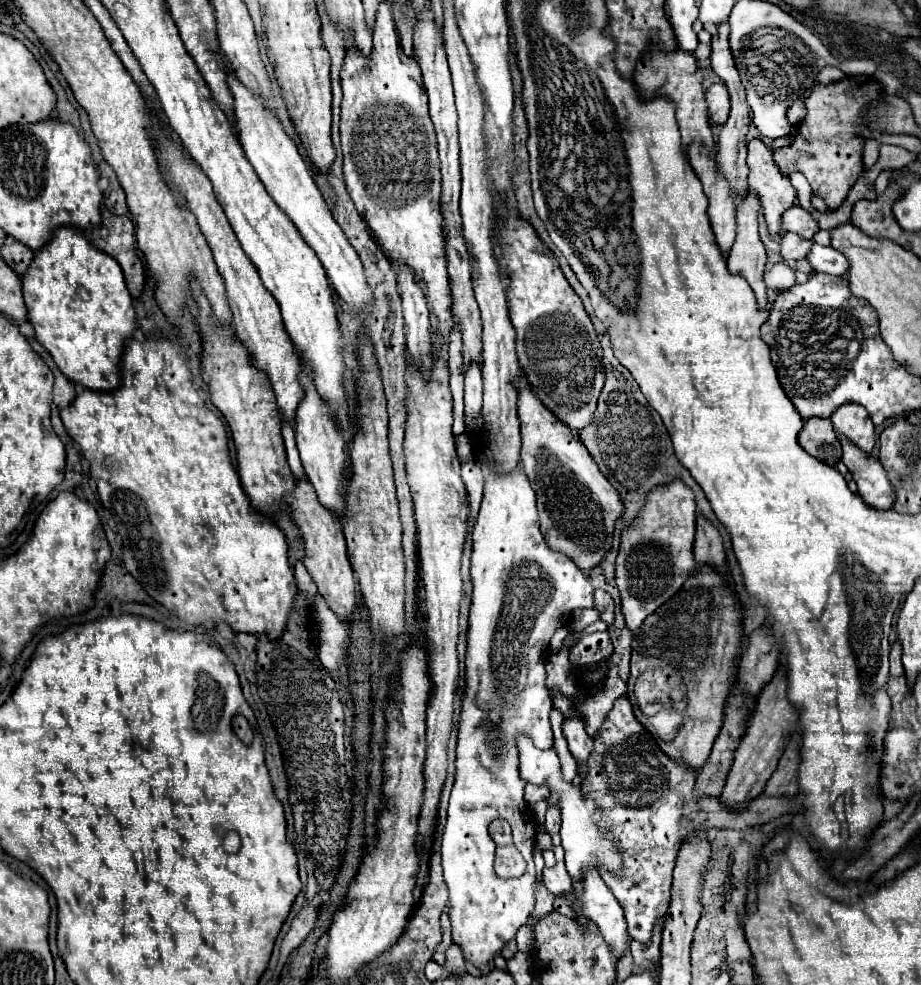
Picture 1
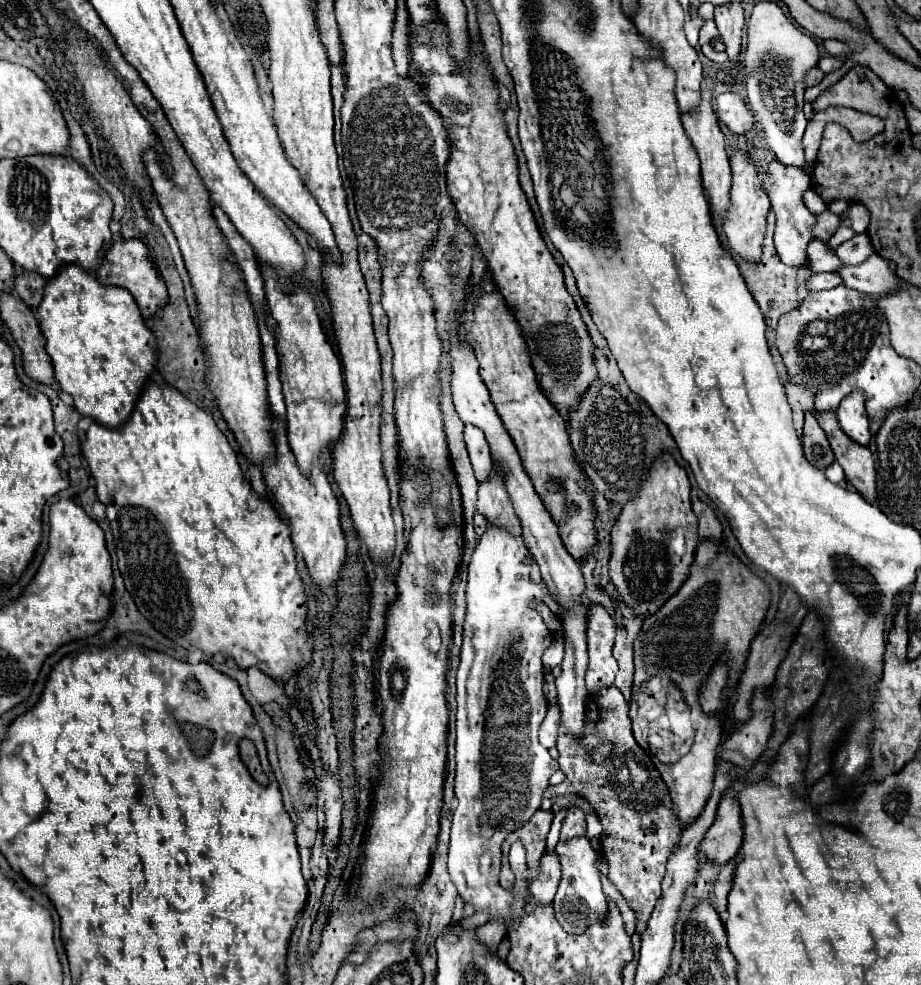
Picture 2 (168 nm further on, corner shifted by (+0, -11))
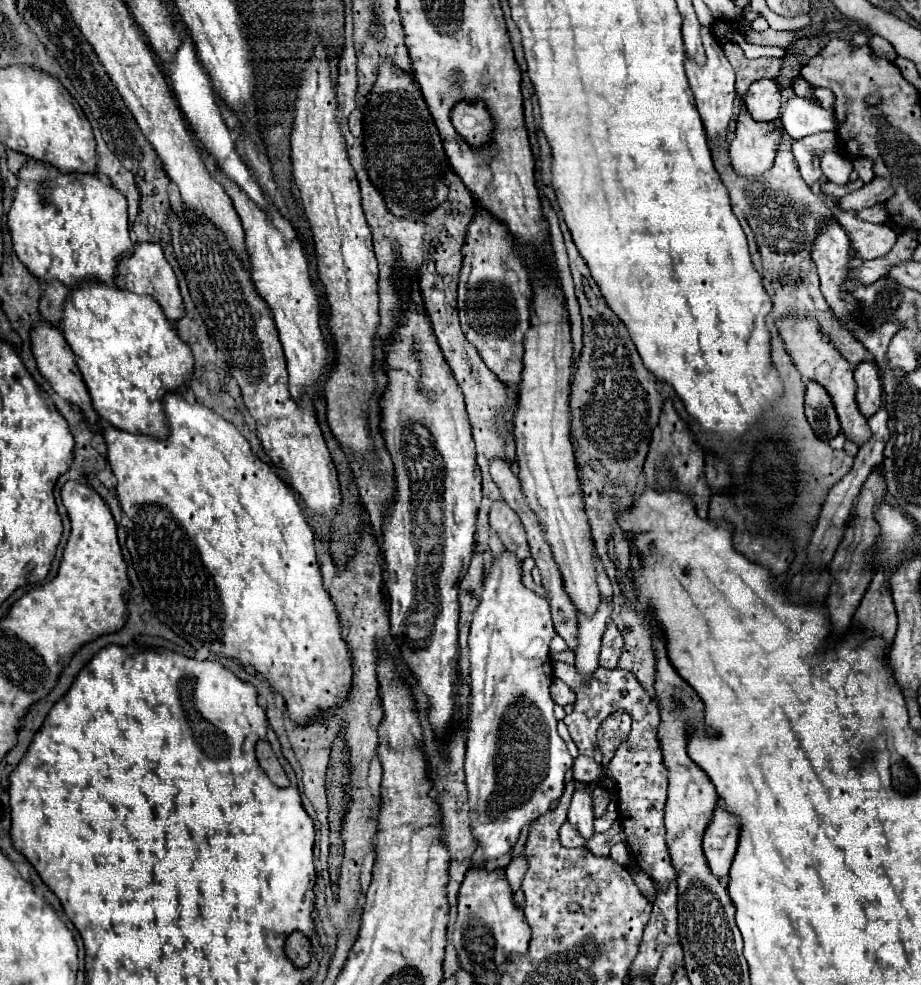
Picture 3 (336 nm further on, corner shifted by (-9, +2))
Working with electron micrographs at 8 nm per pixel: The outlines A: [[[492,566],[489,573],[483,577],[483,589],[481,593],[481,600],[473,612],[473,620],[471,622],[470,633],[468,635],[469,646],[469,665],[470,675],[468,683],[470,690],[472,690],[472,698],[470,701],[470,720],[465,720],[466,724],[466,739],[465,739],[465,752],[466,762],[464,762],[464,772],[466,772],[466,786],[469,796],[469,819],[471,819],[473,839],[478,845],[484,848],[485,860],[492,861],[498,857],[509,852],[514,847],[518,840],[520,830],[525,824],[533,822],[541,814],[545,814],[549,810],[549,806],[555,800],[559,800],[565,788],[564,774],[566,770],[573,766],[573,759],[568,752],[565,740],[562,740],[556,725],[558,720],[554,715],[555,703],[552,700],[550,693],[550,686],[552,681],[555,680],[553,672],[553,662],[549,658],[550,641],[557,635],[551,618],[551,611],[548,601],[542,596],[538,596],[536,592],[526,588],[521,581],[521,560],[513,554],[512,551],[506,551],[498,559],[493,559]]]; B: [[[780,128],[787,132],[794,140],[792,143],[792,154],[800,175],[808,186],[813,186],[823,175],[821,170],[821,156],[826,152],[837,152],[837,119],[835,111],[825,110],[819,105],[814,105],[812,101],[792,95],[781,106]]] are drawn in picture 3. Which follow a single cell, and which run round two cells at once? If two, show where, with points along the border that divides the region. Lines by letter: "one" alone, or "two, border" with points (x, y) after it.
A: one
B: two, border (836, 131), (817, 131), (794, 140)

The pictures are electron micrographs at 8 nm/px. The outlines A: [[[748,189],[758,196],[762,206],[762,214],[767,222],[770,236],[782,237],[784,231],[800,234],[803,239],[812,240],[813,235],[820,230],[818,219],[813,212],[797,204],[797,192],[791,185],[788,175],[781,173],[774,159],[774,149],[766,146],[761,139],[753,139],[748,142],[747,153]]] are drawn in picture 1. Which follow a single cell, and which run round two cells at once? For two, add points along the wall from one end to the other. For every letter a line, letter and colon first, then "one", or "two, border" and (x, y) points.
A: two, border (797, 204), (793, 205), (781, 217), (783, 231)

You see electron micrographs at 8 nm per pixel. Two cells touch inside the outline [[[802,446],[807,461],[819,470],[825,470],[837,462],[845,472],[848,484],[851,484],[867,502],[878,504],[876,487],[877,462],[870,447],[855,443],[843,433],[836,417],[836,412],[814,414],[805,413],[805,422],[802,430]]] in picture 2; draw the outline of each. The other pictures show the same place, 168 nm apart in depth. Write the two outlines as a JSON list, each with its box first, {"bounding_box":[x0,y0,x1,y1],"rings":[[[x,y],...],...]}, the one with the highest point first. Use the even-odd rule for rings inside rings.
[{"bounding_box":[816,412,878,504],"rings":[[[836,412],[816,414],[817,422],[828,437],[835,460],[851,484],[867,502],[878,504],[877,462],[870,447],[855,443],[843,433]]]},{"bounding_box":[802,412,835,470],"rings":[[[814,412],[805,413],[802,430],[802,446],[807,461],[819,470],[825,470],[835,464],[835,454],[828,441],[828,437],[817,422]]]}]

